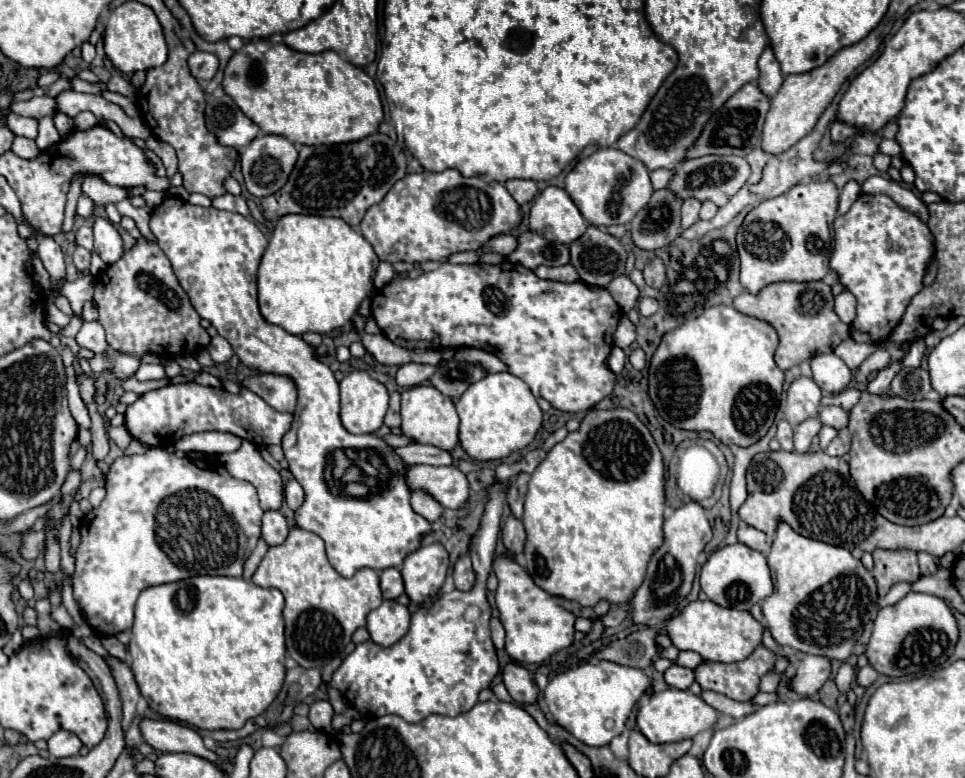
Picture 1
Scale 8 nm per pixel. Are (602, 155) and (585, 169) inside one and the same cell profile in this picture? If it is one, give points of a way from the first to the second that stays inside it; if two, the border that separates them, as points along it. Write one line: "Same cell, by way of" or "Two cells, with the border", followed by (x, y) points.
Same cell, by way of (592, 159)

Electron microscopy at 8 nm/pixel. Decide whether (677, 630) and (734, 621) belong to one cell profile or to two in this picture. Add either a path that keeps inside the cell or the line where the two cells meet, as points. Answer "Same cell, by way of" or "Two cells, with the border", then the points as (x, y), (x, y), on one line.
Same cell, by way of (728, 629)

